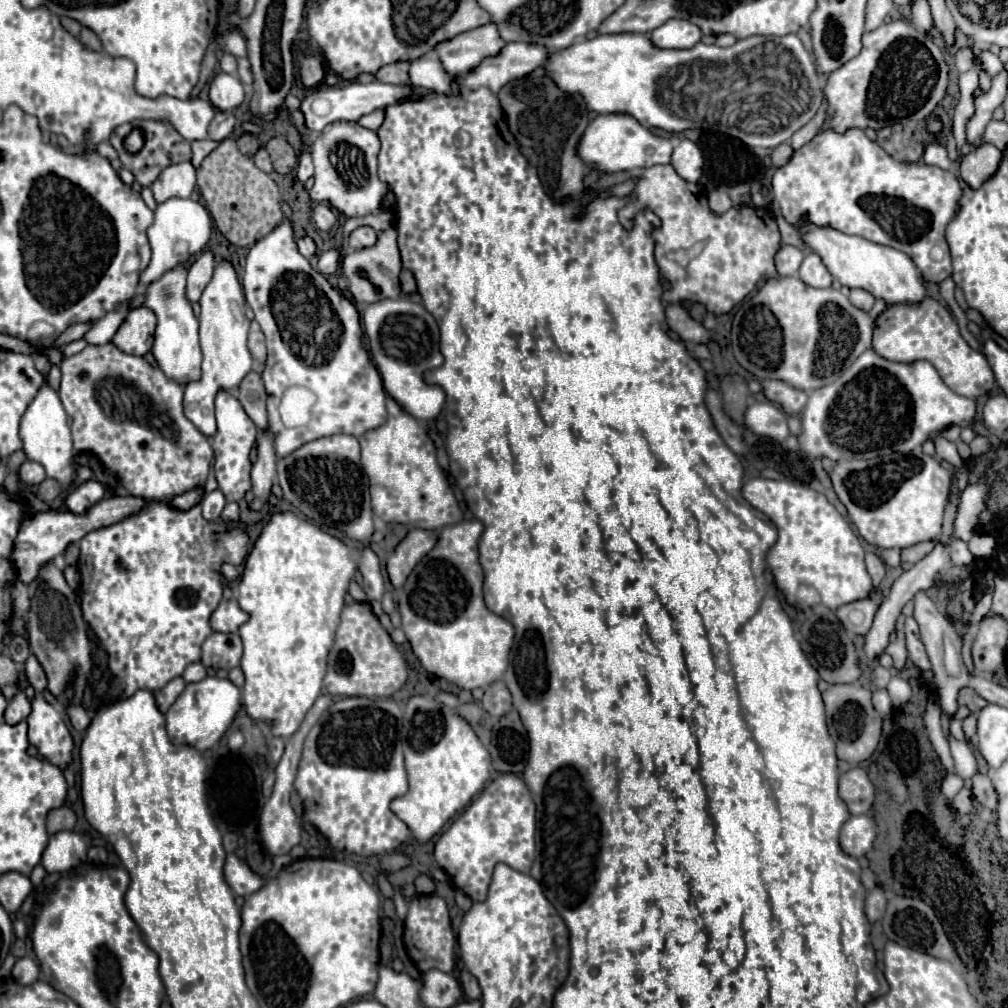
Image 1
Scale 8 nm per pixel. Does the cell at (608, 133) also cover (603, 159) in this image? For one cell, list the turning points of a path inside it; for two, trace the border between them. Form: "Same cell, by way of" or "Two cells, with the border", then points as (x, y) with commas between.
Same cell, by way of (605, 146)

